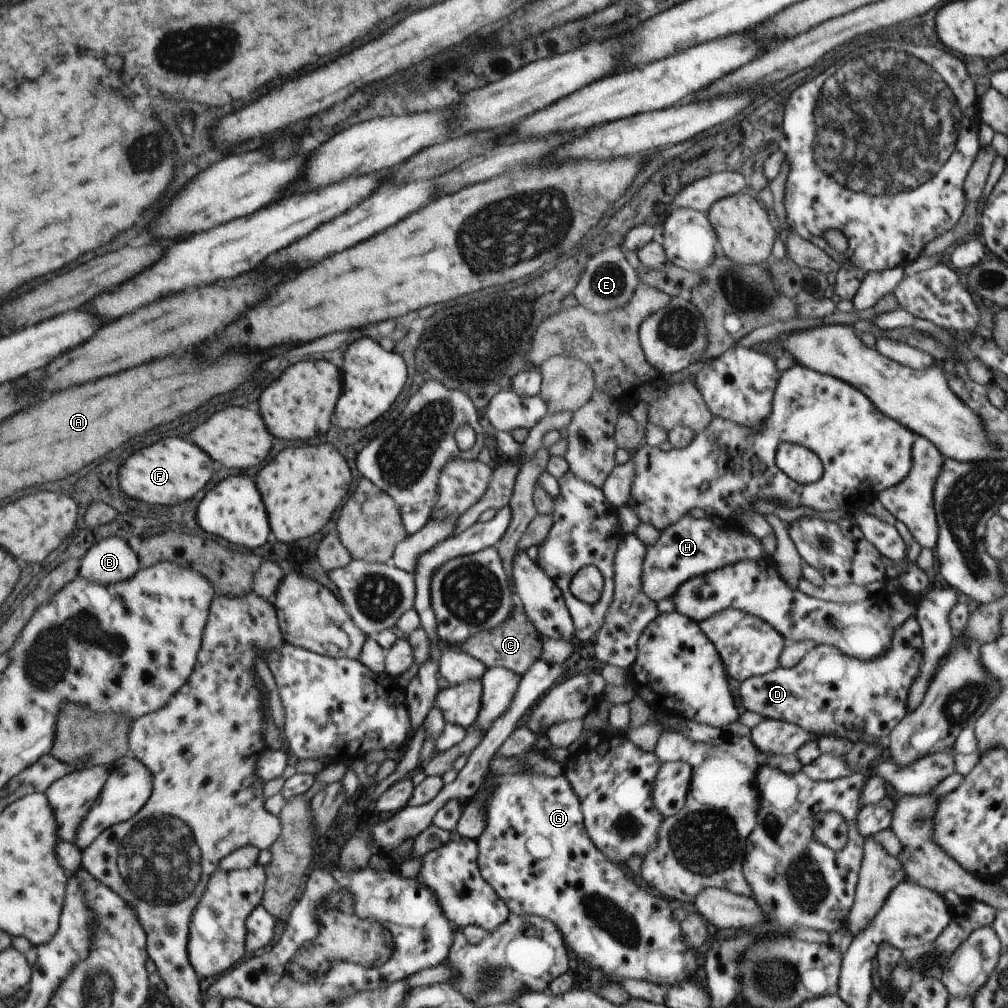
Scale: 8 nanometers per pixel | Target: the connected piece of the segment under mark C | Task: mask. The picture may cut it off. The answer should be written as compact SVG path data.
M516 603L509 613L509 617L497 627L484 633L472 635L458 649L463 650L468 656L480 661L488 667L502 667L519 676L540 658L543 638L535 631L533 624L525 617L524 610Z

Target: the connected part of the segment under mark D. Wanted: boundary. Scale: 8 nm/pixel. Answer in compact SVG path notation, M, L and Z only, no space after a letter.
M914 616L897 628L893 634L890 648L877 659L862 662L850 658L847 654L839 653L826 645L815 645L799 660L795 667L776 667L768 674L743 680L739 686L741 704L747 711L759 714L763 719L776 719L796 725L813 734L835 736L841 730L856 730L874 739L887 739L889 732L907 714L906 701L915 678L919 675L922 664L922 639L919 622Z

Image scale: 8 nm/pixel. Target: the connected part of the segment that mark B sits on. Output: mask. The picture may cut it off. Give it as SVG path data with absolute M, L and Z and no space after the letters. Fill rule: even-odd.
M117 536L108 537L94 545L82 558L79 578L99 582L103 585L125 583L137 575L142 565L139 554L135 554L131 550L127 540Z

